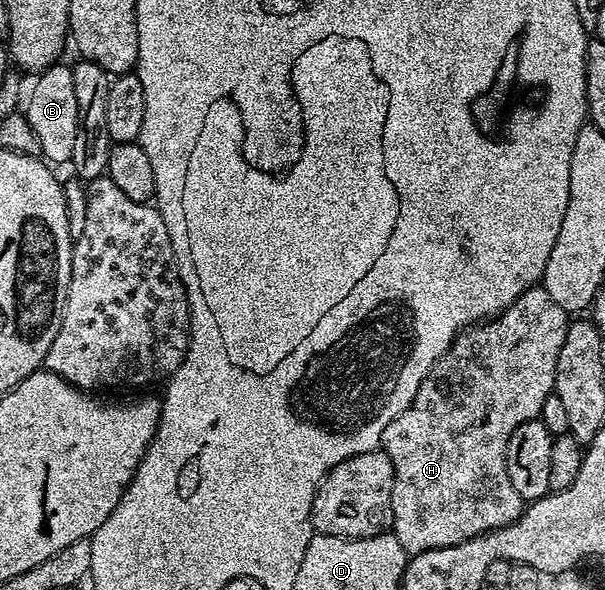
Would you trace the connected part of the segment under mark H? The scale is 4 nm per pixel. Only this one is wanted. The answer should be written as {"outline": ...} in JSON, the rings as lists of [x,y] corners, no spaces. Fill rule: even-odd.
{"outline":[[[543,287],[529,288],[511,308],[502,311],[502,315],[473,325],[465,332],[460,332],[454,340],[454,345],[439,358],[436,366],[428,374],[428,378],[424,378],[418,391],[418,397],[414,399],[414,405],[408,410],[404,410],[404,414],[400,414],[400,418],[396,418],[396,422],[392,422],[392,426],[388,426],[388,430],[384,430],[381,451],[386,452],[388,458],[392,458],[394,467],[392,534],[410,556],[418,556],[421,552],[428,550],[447,548],[456,546],[460,542],[468,542],[472,538],[483,536],[486,532],[495,532],[497,528],[506,528],[514,520],[522,517],[524,502],[520,498],[520,494],[516,494],[516,490],[512,486],[512,478],[508,478],[508,462],[506,461],[508,442],[512,438],[516,426],[520,426],[526,420],[539,419],[545,399],[553,393],[556,358],[560,358],[560,346],[564,346],[567,323],[568,313],[561,309],[556,302],[552,302],[552,298],[548,296]]]}

